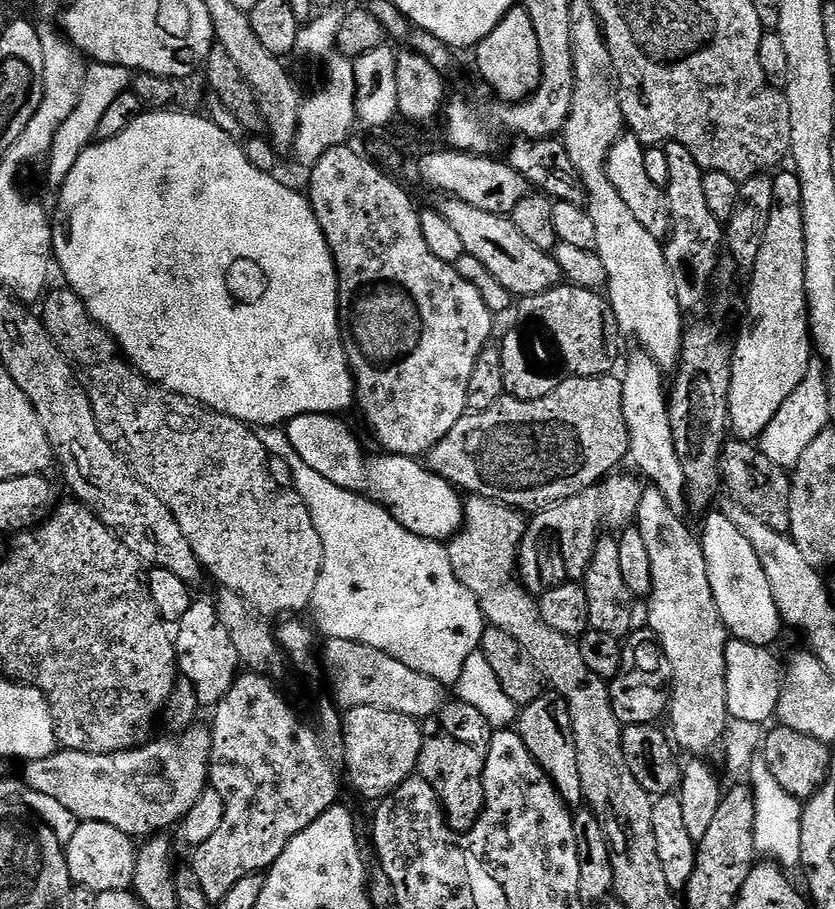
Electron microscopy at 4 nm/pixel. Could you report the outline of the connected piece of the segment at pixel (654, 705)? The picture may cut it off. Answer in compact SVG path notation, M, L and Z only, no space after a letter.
M647 626L637 627L623 641L622 662L618 666L618 674L608 680L610 706L614 708L614 718L618 718L621 726L625 724L656 724L659 716L668 711L670 699L670 681L672 671L670 662L658 642L652 629Z

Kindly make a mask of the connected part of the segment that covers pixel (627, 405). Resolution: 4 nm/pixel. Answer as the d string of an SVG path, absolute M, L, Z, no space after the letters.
M636 350L629 358L628 369L622 372L624 431L628 433L628 456L636 463L635 471L645 481L648 479L647 483L651 487L658 489L662 498L666 498L670 510L683 513L689 507L686 478L682 474L682 464L678 462L678 454L674 450L664 376L665 373L647 352Z

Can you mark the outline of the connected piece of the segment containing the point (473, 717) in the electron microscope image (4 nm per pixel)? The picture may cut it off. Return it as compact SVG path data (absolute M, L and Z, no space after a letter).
M459 698L449 699L422 724L424 741L416 772L434 790L454 832L468 832L484 808L484 763L488 753L490 726L482 713Z

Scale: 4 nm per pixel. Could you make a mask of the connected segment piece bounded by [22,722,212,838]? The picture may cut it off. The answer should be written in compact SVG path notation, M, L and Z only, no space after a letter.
M193 723L183 729L180 736L170 736L166 740L149 739L147 744L141 744L139 748L131 748L125 752L114 754L86 754L85 752L69 752L57 750L48 757L27 761L23 765L23 783L29 789L46 794L54 798L59 805L66 806L71 814L74 814L80 822L106 822L122 834L133 838L152 838L163 833L164 828L173 828L183 821L184 816L209 787L208 783L208 758L212 745L211 727Z

